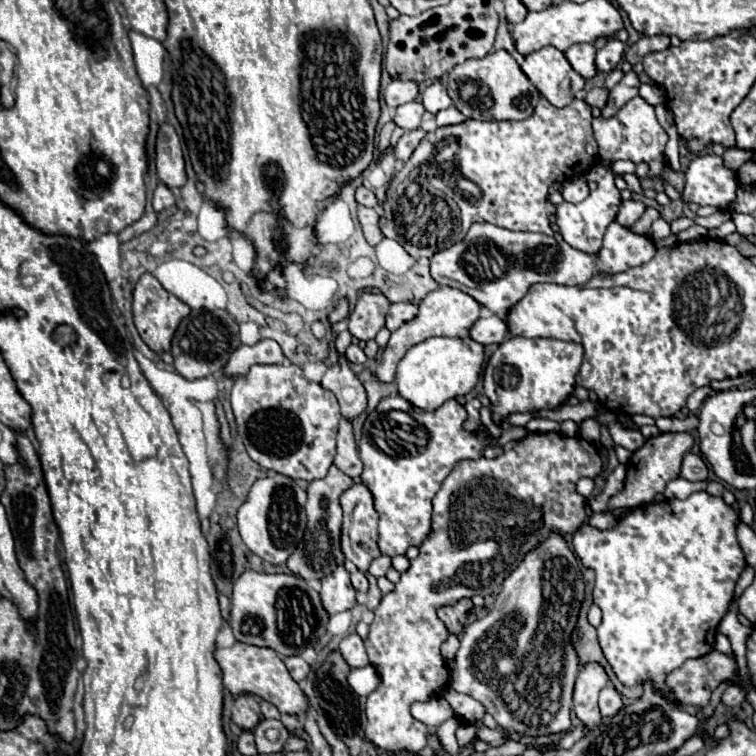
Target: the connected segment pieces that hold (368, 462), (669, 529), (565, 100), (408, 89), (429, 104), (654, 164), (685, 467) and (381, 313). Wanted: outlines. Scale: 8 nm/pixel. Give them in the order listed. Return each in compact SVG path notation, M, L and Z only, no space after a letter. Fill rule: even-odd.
M386 397L368 415L358 443L364 463L362 483L374 497L380 515L378 547L384 555L404 555L408 547L418 547L430 531L432 497L442 481L462 459L478 459L490 437L476 437L462 429L466 409L450 399L436 411L422 411L402 397Z
M698 491L698 493L692 493L688 499L668 499L668 501L660 501L660 503L648 503L648 505L642 505L642 507L634 507L634 509L628 509L616 523L616 527L612 529L606 529L606 531L600 531L596 527L590 527L590 525L582 525L576 533L574 533L574 551L576 555L580 557L582 565L588 567L588 569L594 569L596 573L596 587L594 587L594 603L602 609L602 623L598 627L598 641L600 641L600 647L602 647L602 653L604 657L608 659L612 671L616 673L616 677L620 679L620 683L624 683L624 687L632 687L632 685L640 685L640 683L646 683L650 681L652 687L654 687L654 693L664 693L666 701L674 703L674 695L668 691L666 687L666 677L676 669L676 667L682 667L684 661L688 659L698 659L698 657L704 657L708 655L712 649L714 649L714 637L716 637L716 629L718 629L718 623L722 621L722 617L726 615L730 603L732 603L732 597L734 597L734 585L740 577L740 573L746 569L746 559L744 559L744 553L740 549L740 543L738 543L738 537L736 537L736 525L740 521L740 513L724 503L722 497L712 497L708 495L706 491Z
M542 47L528 55L522 71L554 107L566 107L584 89L584 77L572 69L556 47Z
M390 81L390 85L384 89L384 101L390 109L414 101L416 95L418 95L418 85L414 81Z
M436 81L436 83L432 83L430 87L424 89L424 93L422 93L422 105L430 113L438 113L442 109L448 109L452 105L452 99L450 99L446 87L440 81Z
M642 97L630 99L612 119L594 119L592 121L594 129L594 139L598 143L598 155L608 159L608 161L618 161L618 159L630 159L634 163L646 163L650 167L648 175L662 179L666 171L666 157L664 157L664 147L668 143L666 131L660 127L654 107L648 105Z
M686 453L682 461L680 477L686 481L706 481L708 479L708 467L700 455Z
M362 293L348 317L348 331L362 341L374 339L376 333L384 327L388 307L390 303L382 293Z

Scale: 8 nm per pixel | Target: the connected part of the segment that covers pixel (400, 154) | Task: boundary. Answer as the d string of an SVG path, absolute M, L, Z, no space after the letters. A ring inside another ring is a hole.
M414 129L414 131L406 131L402 137L400 137L400 141L396 143L396 147L394 147L394 155L396 155L396 159L398 161L408 161L410 159L410 155L414 153L414 149L416 149L416 145L420 143L420 139L424 137L426 133L422 131L422 129Z

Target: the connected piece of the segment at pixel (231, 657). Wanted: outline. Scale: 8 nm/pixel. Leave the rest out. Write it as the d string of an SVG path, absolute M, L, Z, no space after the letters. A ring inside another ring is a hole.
M234 643L228 649L216 647L214 659L218 661L218 665L224 673L224 687L232 695L254 693L254 695L262 697L264 701L276 705L280 713L302 715L306 711L306 707L308 707L306 695L300 691L300 687L290 677L290 673L286 669L286 665L282 663L282 659L270 647L252 647L252 645L246 645L246 643Z

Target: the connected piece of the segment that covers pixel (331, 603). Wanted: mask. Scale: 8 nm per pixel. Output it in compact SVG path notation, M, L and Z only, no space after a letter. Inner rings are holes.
M344 565L336 567L336 571L332 571L332 575L326 575L320 583L322 583L320 599L328 615L348 611L356 605L354 601L356 591L350 585L350 573L344 569Z

